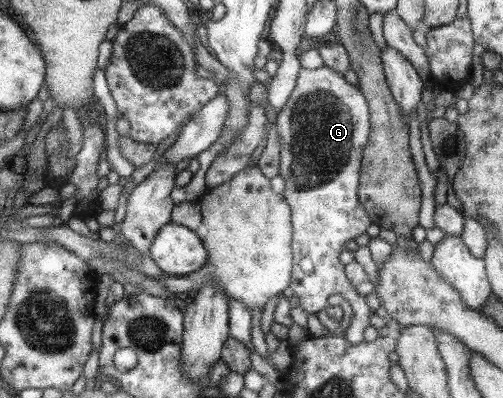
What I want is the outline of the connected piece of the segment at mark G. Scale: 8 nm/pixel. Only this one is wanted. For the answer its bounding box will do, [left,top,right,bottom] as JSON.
[277,65,375,346]

